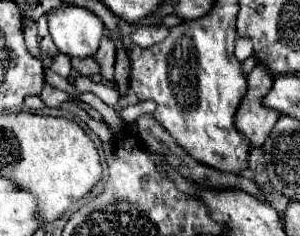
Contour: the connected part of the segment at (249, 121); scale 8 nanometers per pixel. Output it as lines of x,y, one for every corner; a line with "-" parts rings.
257,64
247,74
247,82
249,90
235,114
235,124
237,130
251,140
251,146
261,146
269,136
275,120
279,120
281,112
277,112
275,118
275,110
263,106
263,98
273,86
273,78
267,76
267,90
265,90
265,68
261,68
261,64

